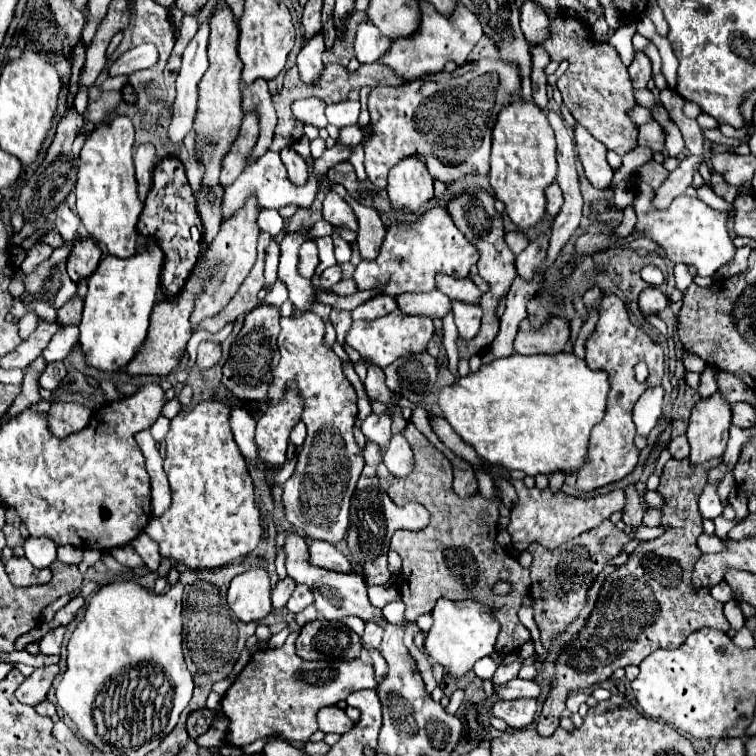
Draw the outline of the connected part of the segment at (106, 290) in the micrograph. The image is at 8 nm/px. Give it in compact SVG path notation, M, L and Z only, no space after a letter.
M152 239L128 259L118 259L114 255L102 257L96 271L88 277L82 323L78 325L80 345L88 365L102 371L116 371L136 355L146 337L150 315L156 305L162 263L164 253Z

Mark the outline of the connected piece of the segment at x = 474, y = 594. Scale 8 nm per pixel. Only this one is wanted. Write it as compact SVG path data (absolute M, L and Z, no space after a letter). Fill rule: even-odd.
M408 421L402 431L406 441L414 451L414 471L406 479L398 479L386 471L384 465L378 467L380 487L396 505L406 505L416 501L430 511L430 523L418 533L396 531L390 541L390 549L402 557L400 585L406 603L404 617L416 621L420 615L432 613L440 597L460 601L474 599L492 609L492 615L500 623L500 635L496 641L496 651L500 655L518 651L526 641L530 641L530 631L520 623L518 609L522 597L530 589L530 571L524 569L510 553L498 545L498 501L488 501L484 497L458 497L452 489L452 465L442 451L438 451L416 427ZM504 579L512 583L512 593L504 599L492 595L494 581Z

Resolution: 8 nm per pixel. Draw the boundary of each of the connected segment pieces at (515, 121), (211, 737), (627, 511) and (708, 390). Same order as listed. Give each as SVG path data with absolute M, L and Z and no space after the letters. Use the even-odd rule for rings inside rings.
M512 95L512 101L504 105L498 113L496 125L492 129L492 157L490 157L490 187L496 195L506 205L506 213L512 219L512 223L520 229L526 231L534 227L542 217L546 215L546 197L544 189L556 181L556 141L554 141L554 131L548 123L546 113L532 101L522 101L520 95Z
M210 729L204 735L200 735L196 739L196 743L202 745L202 747L222 747L226 743L226 733L216 731L216 729Z
M628 485L624 489L626 495L626 507L624 507L624 515L622 521L630 527L640 527L642 525L642 517L644 517L644 509L642 509L642 495L636 489L636 485Z
M706 367L702 373L700 373L700 385L698 385L698 393L700 393L700 397L702 399L706 399L706 397L710 397L710 395L714 395L716 393L716 369L712 369L712 367Z

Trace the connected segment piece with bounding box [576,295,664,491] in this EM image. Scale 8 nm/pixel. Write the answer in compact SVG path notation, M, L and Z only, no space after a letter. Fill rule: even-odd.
M606 295L600 305L600 319L596 323L596 329L586 339L586 363L592 371L604 371L608 373L610 381L610 393L608 393L608 407L604 419L592 429L590 445L586 463L578 471L576 489L580 491L594 491L602 485L620 481L638 463L638 449L634 447L636 427L632 421L632 407L638 401L638 397L644 393L646 387L660 385L664 375L664 351L662 347L646 335L640 327L630 323L628 311L624 307L624 301L616 295ZM646 363L648 365L648 379L644 383L638 383L634 377L634 365Z

